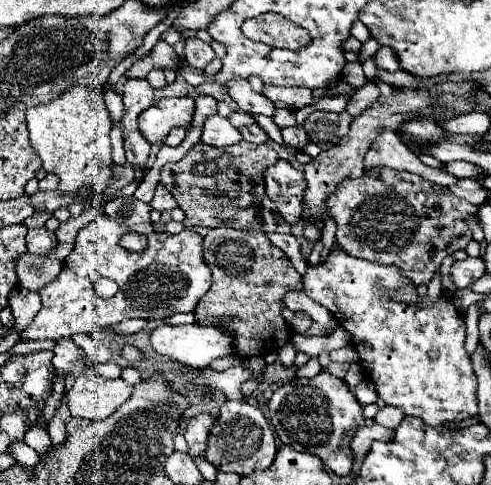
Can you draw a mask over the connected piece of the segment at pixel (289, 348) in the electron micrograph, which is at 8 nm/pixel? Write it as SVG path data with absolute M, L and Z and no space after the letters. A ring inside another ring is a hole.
M286 343L284 347L280 347L280 351L278 351L278 359L280 359L280 363L282 363L284 367L292 367L294 357L296 357L296 347L294 347L292 343Z

